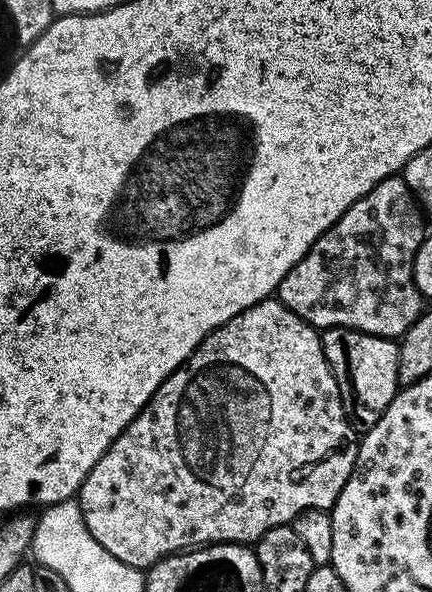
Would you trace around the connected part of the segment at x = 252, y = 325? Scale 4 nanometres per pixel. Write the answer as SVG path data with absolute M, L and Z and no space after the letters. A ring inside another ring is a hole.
M278 300L258 302L249 308L245 308L245 312L233 316L233 320L229 320L224 326L217 327L216 330L213 331L181 365L179 365L179 368L172 372L172 374L159 385L157 392L153 392L153 396L143 405L139 415L123 429L121 436L117 436L117 440L113 440L113 444L105 452L105 456L101 456L101 460L97 460L97 464L93 464L93 468L85 476L83 483L79 485L77 501L81 508L81 516L85 520L85 528L93 536L93 540L97 540L97 544L101 544L101 548L105 548L105 552L109 552L109 556L117 556L117 560L121 560L121 564L129 564L135 570L143 572L151 567L153 563L161 561L162 558L167 558L171 554L180 553L188 548L209 546L216 542L254 544L258 542L262 534L278 526L290 524L301 512L305 512L306 510L330 511L337 500L337 496L341 496L341 488L345 488L349 476L355 470L355 461L357 460L359 444L360 439L357 437L357 432L351 426L351 421L347 419L347 413L341 404L341 392L337 388L337 380L333 376L333 372L325 360L323 339L320 331L309 325L305 320L301 320L293 311L289 308L285 308L283 303Z

